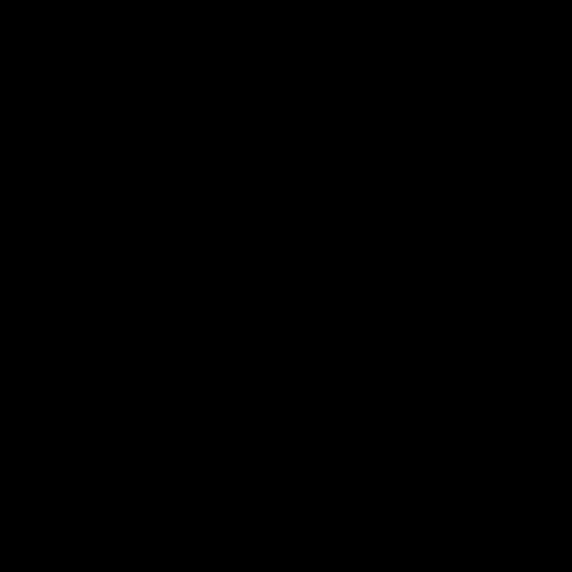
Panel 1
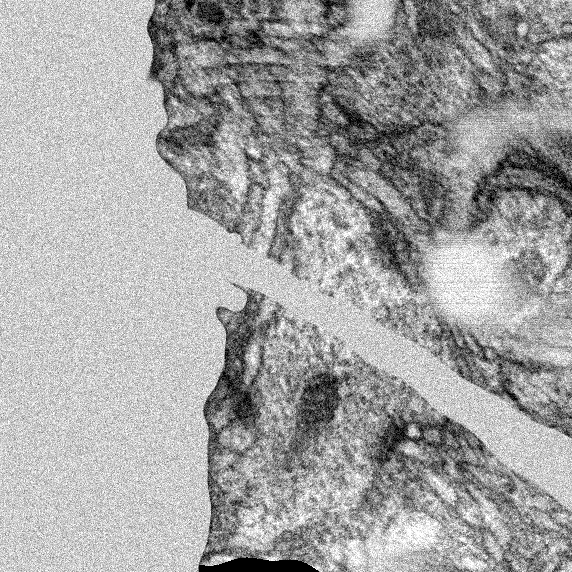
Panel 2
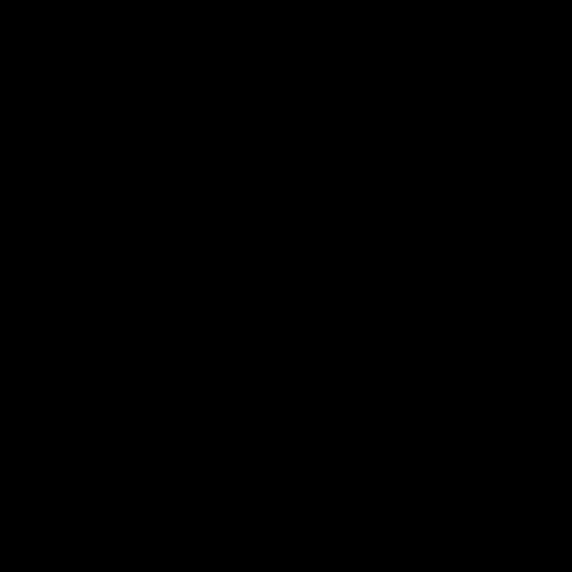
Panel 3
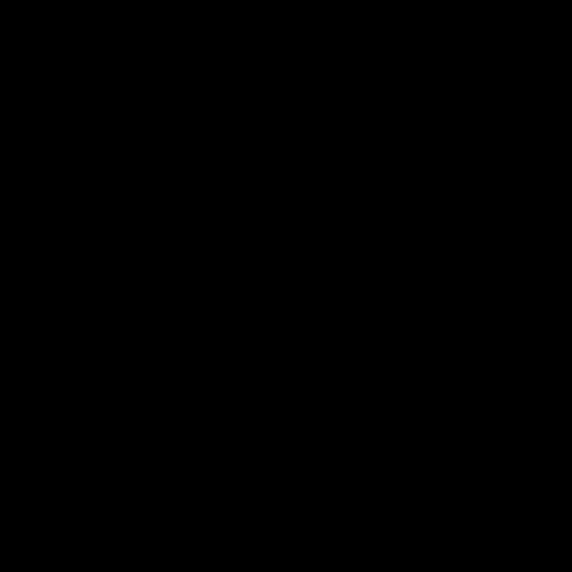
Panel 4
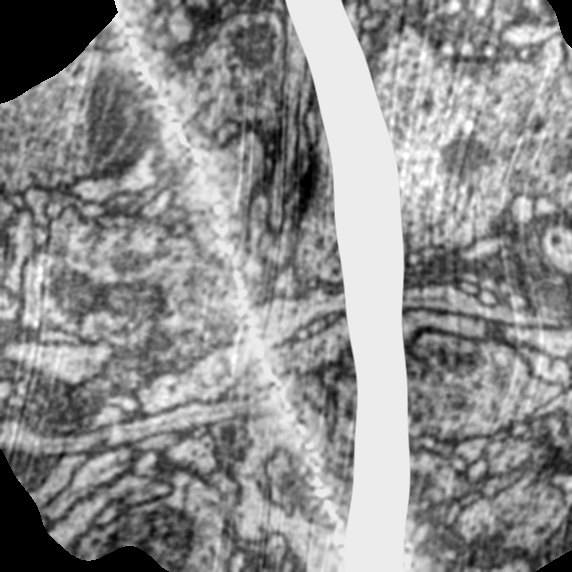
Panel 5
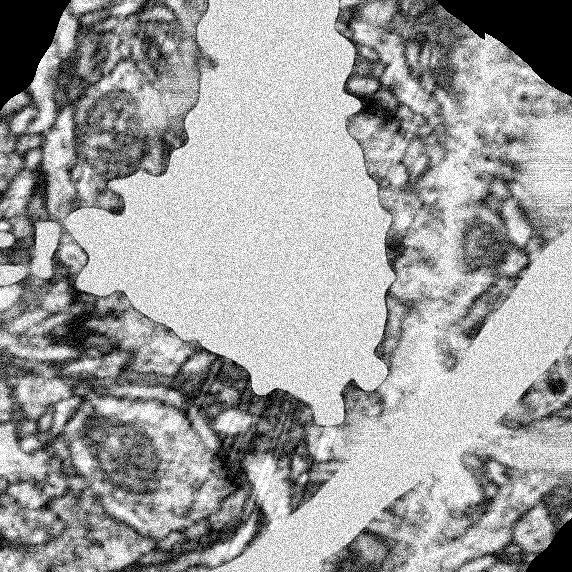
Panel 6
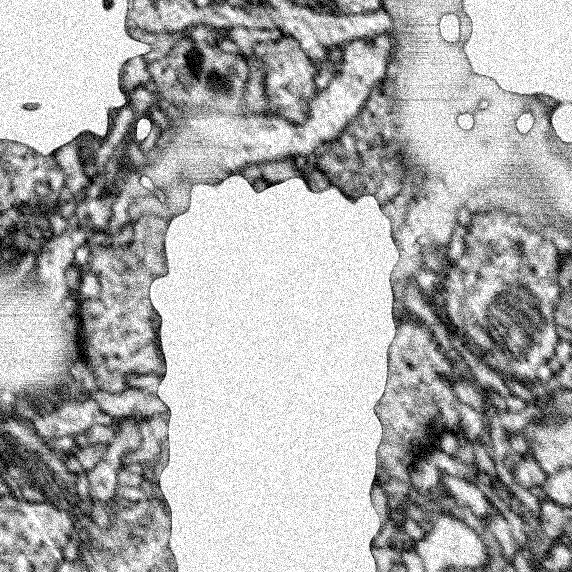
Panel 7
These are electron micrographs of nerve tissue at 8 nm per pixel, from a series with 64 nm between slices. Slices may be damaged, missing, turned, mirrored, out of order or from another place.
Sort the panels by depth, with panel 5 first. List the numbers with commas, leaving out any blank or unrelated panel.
5, 2, 7, 6

